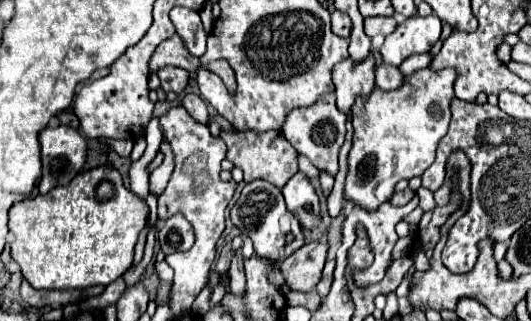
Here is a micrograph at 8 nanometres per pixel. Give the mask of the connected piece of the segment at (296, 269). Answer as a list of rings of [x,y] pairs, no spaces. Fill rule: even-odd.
[[[306,243],[294,255],[282,261],[282,273],[292,291],[312,291],[320,281],[326,263],[328,243]]]

